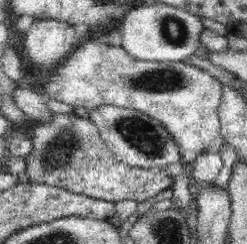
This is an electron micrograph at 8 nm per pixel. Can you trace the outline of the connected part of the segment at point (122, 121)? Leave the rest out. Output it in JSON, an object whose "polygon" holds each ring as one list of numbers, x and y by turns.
{"polygon":[[101,105,91,109,89,120,97,127,107,148,127,168,154,169,179,163,179,147,165,127,155,119,133,109,119,108,115,105]]}

